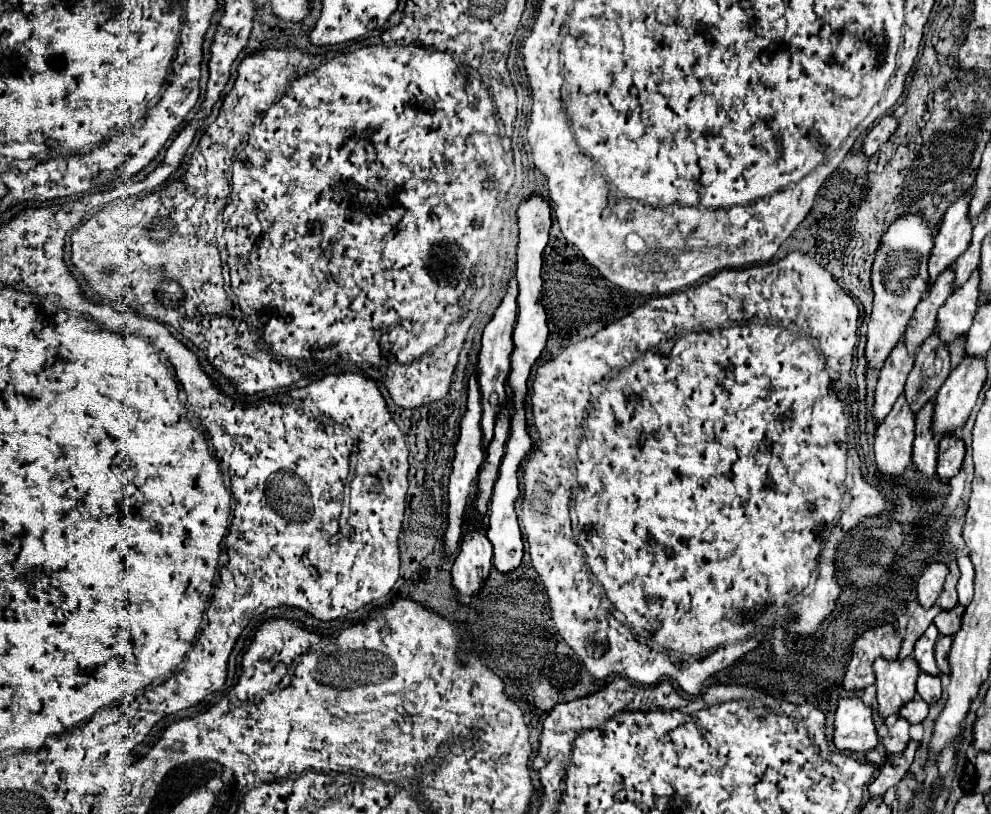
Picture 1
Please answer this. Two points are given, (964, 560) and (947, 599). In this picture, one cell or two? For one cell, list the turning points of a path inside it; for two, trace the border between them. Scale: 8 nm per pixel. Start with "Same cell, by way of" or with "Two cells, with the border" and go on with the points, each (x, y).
Two cells, with the border (956, 558), (957, 565), (959, 568), (959, 578), (958, 583), (956, 584), (959, 603)

